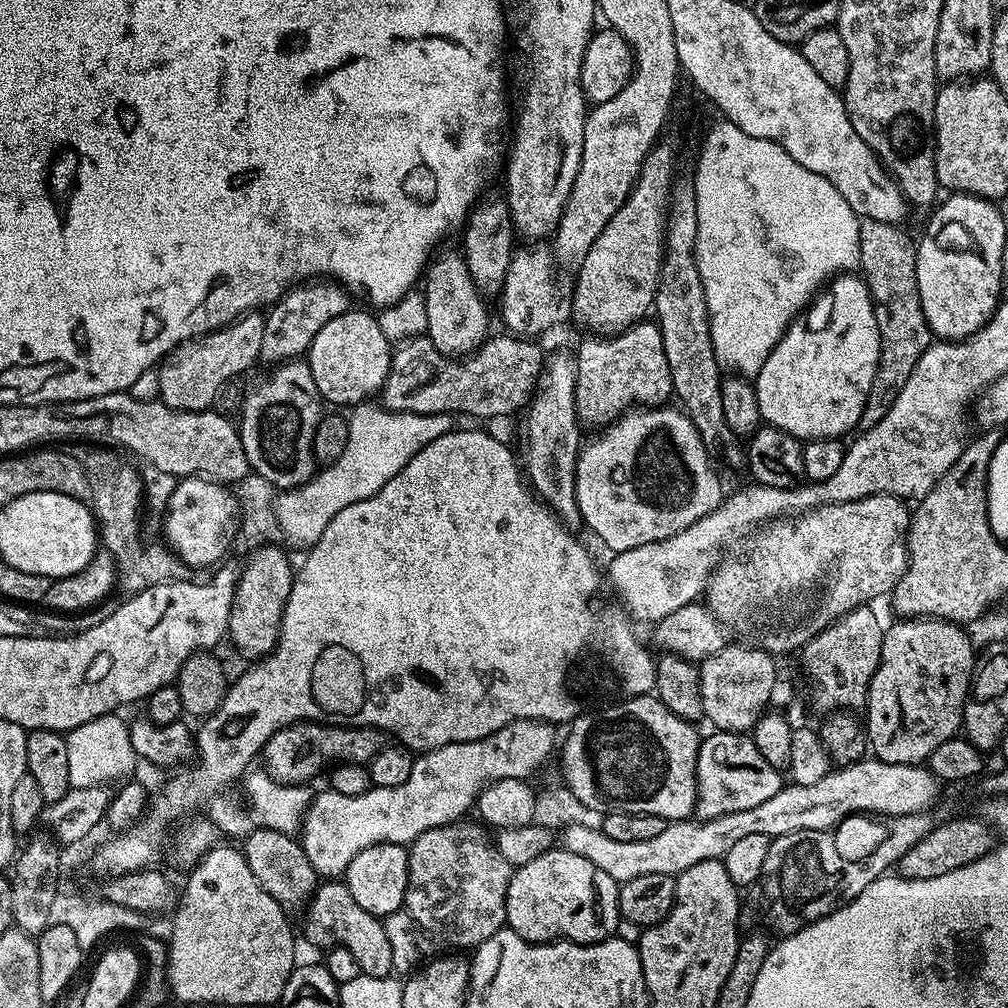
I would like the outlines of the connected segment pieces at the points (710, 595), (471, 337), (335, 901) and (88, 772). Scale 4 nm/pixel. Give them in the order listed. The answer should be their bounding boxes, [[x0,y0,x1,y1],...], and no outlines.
[[703,496,910,654],[422,255,490,357],[304,882,393,976],[64,714,138,788]]

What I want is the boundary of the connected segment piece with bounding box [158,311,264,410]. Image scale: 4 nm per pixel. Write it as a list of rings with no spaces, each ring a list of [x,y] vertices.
[[[259,311],[249,312],[247,316],[241,316],[217,332],[195,336],[193,340],[179,344],[175,352],[169,352],[165,359],[159,361],[159,399],[166,406],[181,410],[211,409],[224,384],[233,377],[243,377],[244,371],[252,363],[257,363],[262,350],[263,329],[264,316]]]

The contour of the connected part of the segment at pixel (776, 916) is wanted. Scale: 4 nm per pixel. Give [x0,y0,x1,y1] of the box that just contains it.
[758,811,934,937]

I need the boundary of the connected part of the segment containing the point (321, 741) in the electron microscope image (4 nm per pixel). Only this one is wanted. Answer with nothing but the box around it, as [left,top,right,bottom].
[262,722,386,785]

